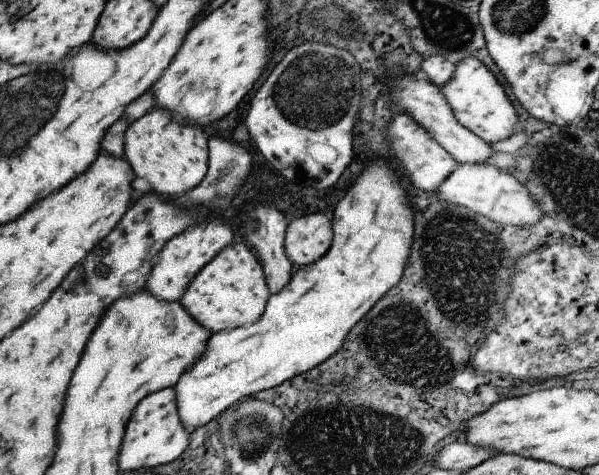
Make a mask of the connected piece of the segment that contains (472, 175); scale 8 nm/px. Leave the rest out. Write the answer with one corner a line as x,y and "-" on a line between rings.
458,164
440,186
436,186
436,192
442,200
460,204
464,208
472,208
480,216
488,218
494,224
512,224
512,226
522,226
522,224
536,224
542,218
540,206
530,198
528,190
524,184
520,184
512,174
498,170
496,166
488,164

